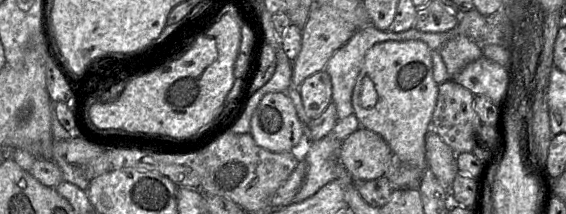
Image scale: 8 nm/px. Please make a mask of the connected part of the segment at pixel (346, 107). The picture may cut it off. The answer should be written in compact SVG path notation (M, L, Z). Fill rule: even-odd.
M367 26L366 28L357 29L353 36L341 47L339 48L329 59L326 64L325 70L331 77L332 82L332 102L336 106L338 119L343 119L353 114L352 107L352 92L356 83L356 79L360 70L362 69L364 57L366 52L376 43L381 43L385 41L409 41L409 40L421 40L425 42L431 49L432 57L432 68L433 68L433 78L435 82L439 85L449 80L449 74L447 72L446 66L441 58L439 50L441 47L451 38L458 36L460 34L455 33L456 27L450 31L443 33L428 33L421 32L416 28L411 28L403 32L391 32L391 31L380 31L374 26Z

